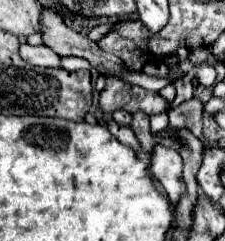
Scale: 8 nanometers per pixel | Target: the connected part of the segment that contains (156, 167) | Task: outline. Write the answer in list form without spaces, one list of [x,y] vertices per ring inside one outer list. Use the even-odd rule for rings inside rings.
[[[156,145],[150,153],[150,171],[162,183],[172,203],[178,203],[180,195],[186,191],[182,181],[182,159],[180,153],[164,145]]]

